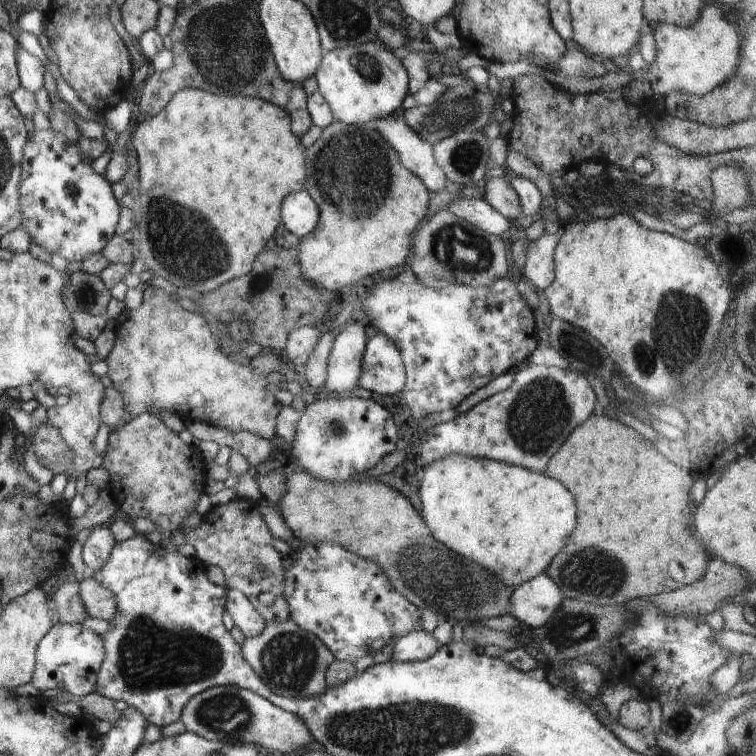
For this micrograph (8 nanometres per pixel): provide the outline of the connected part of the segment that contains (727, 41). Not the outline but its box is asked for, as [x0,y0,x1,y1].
[642,4,741,97]

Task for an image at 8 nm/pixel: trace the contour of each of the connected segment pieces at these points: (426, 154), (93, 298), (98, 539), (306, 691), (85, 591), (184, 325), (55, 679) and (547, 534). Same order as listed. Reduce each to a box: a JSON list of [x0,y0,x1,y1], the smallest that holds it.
[[375,115,447,196],[69,270,112,315],[82,524,116,575],[241,619,335,698],[79,576,116,622],[106,286,286,440],[32,623,105,697],[420,454,576,588]]

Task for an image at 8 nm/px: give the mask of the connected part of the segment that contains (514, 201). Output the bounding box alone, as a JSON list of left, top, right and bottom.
[483,177,522,221]

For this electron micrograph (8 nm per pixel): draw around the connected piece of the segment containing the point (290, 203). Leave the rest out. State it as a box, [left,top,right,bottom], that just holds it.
[281,191,319,239]

